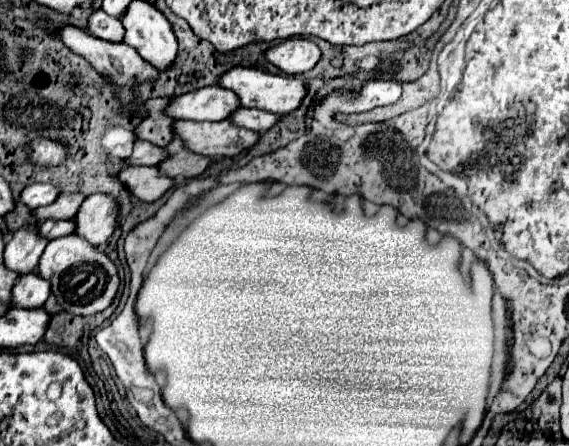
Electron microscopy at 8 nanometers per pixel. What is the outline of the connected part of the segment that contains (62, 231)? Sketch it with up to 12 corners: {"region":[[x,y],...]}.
{"region":[[46,220],[50,242],[36,272],[66,312],[110,306],[114,262],[74,232],[74,220]]}

